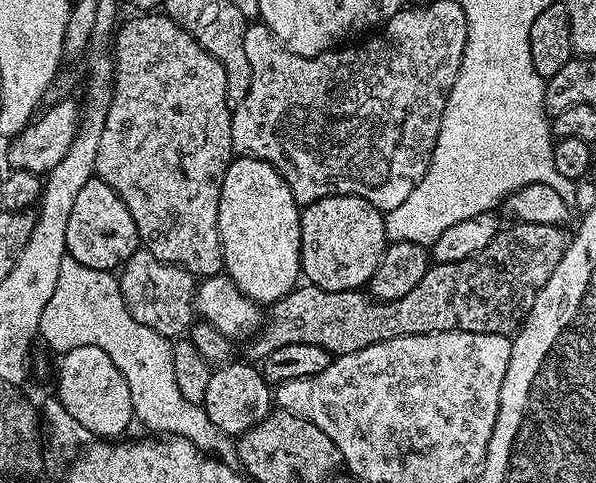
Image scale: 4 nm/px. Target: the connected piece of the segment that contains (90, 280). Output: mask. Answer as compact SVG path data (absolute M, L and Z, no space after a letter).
M66 256L63 264L59 264L55 292L51 292L47 308L43 308L39 334L56 352L84 346L103 348L115 360L115 368L123 372L127 388L131 388L133 417L149 429L146 431L191 440L191 444L223 462L232 463L236 459L234 439L211 424L204 405L187 400L179 390L175 382L173 342L147 328L147 324L139 324L125 307L116 273L87 268L79 260Z

